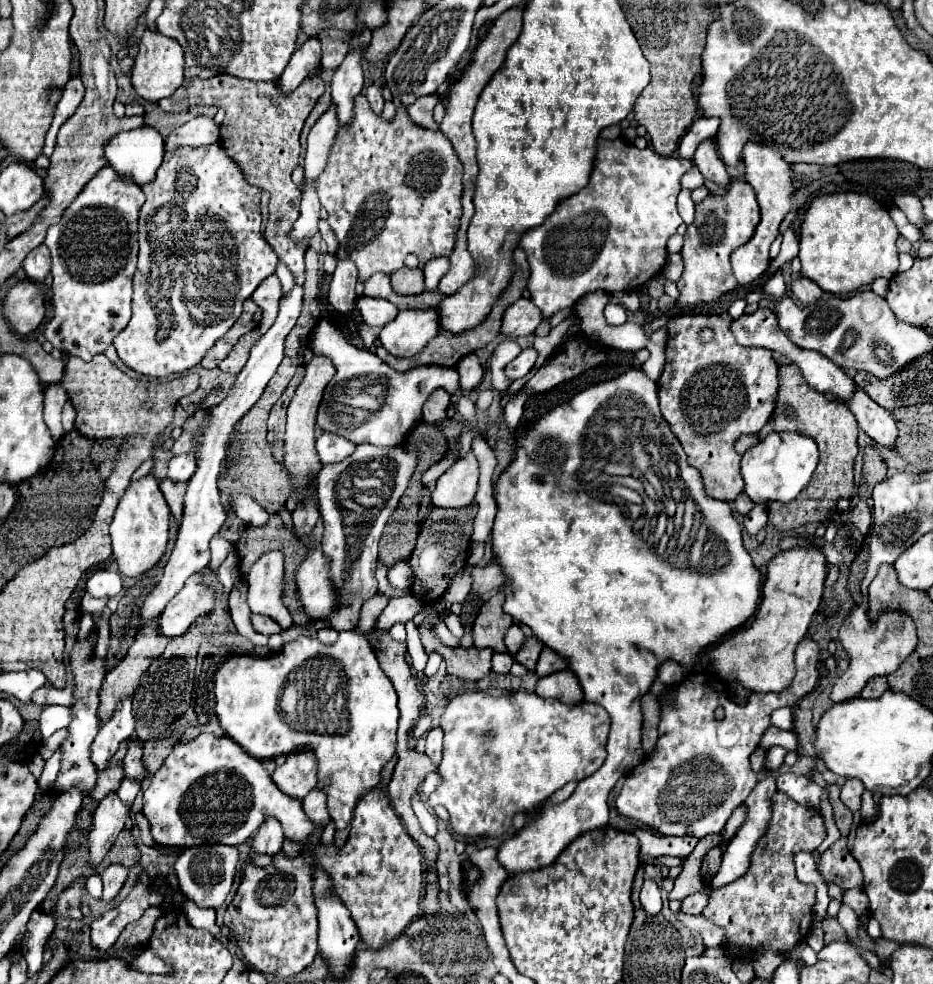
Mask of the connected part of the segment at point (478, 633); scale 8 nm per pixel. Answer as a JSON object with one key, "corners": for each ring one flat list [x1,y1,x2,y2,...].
{"corners":[[493,594,479,610,473,626,473,642,477,648,491,648,495,652,507,652,503,636,513,624,513,618,503,612,503,594]]}

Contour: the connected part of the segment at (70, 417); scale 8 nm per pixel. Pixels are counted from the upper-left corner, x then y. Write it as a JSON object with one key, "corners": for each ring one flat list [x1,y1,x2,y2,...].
{"corners":[[67,400,65,408,63,408,63,428,65,428,67,432,73,430,73,420,75,420,75,408,73,408,73,402]]}

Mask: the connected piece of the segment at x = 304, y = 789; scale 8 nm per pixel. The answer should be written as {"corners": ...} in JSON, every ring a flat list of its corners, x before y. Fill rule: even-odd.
{"corners":[[311,750,293,752,271,778,283,794,303,800,317,786,317,766,317,756]]}

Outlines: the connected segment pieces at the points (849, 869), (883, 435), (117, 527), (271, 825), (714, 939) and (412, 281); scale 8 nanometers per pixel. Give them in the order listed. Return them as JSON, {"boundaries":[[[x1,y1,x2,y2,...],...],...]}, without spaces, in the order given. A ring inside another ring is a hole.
{"boundaries":[[[841,836,837,842,833,842,823,854,819,872,823,874,825,882,835,882,843,890,855,888,863,884,863,872,857,860,851,856,847,848,847,838]],[[859,386,855,388,855,392,849,398,847,406,855,414,855,418,859,422,859,428,867,436,871,436,879,446,893,450,895,438,897,438,897,422,895,422,891,412,887,412,881,406,877,406,865,394,865,390,861,390]],[[147,474,139,480,131,480,111,522,113,556,123,576,129,578,141,576,159,562,169,540,169,520,171,520,171,510,159,488,159,478,155,478,155,474]],[[265,816,261,828,255,832,251,840,251,846,263,854,275,854,277,850,281,850,283,840,285,840,285,834,283,834,281,822,275,820,273,816]],[[677,912,677,920,687,928,691,930,691,934,701,940,707,948,709,946,719,946,721,940,723,940,723,930,719,926,715,926,713,922,709,922,705,916,689,916,689,914,683,914,683,912]],[[401,268,391,274,391,286,401,296,421,294,425,290,423,270,421,268]]]}

